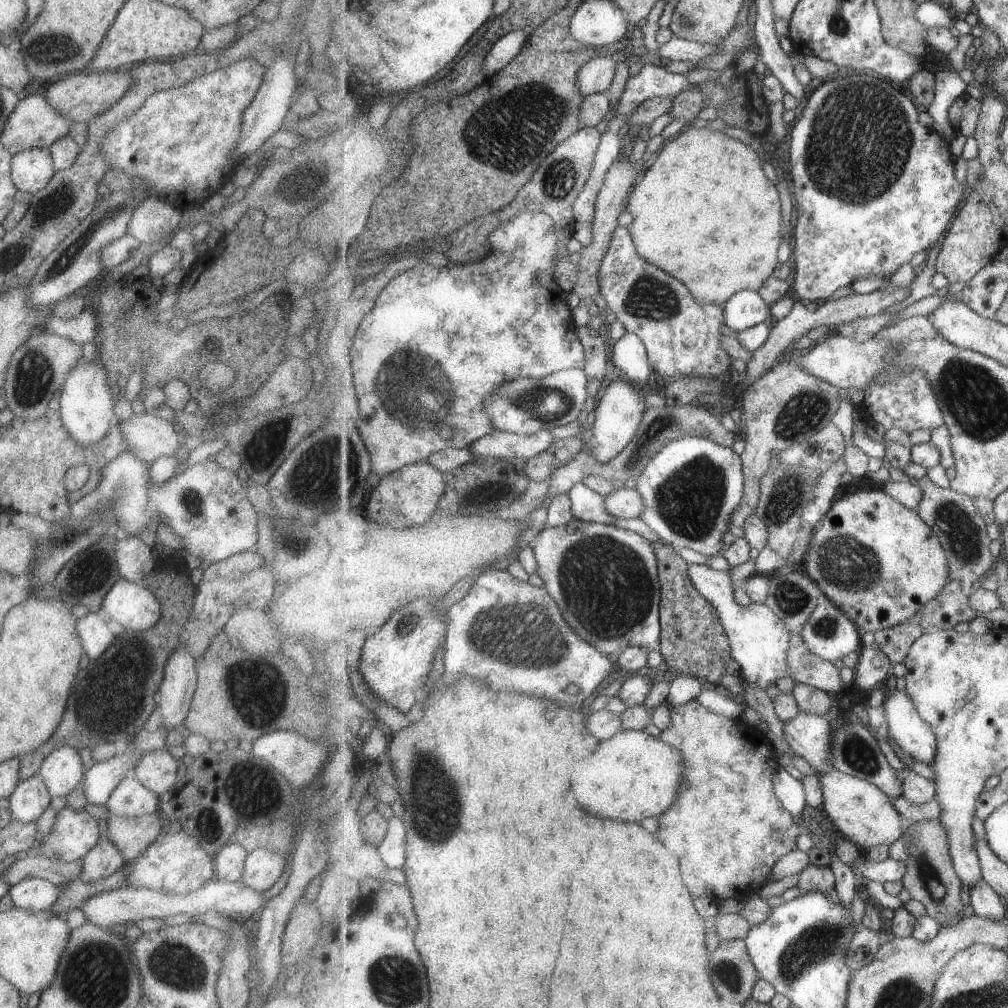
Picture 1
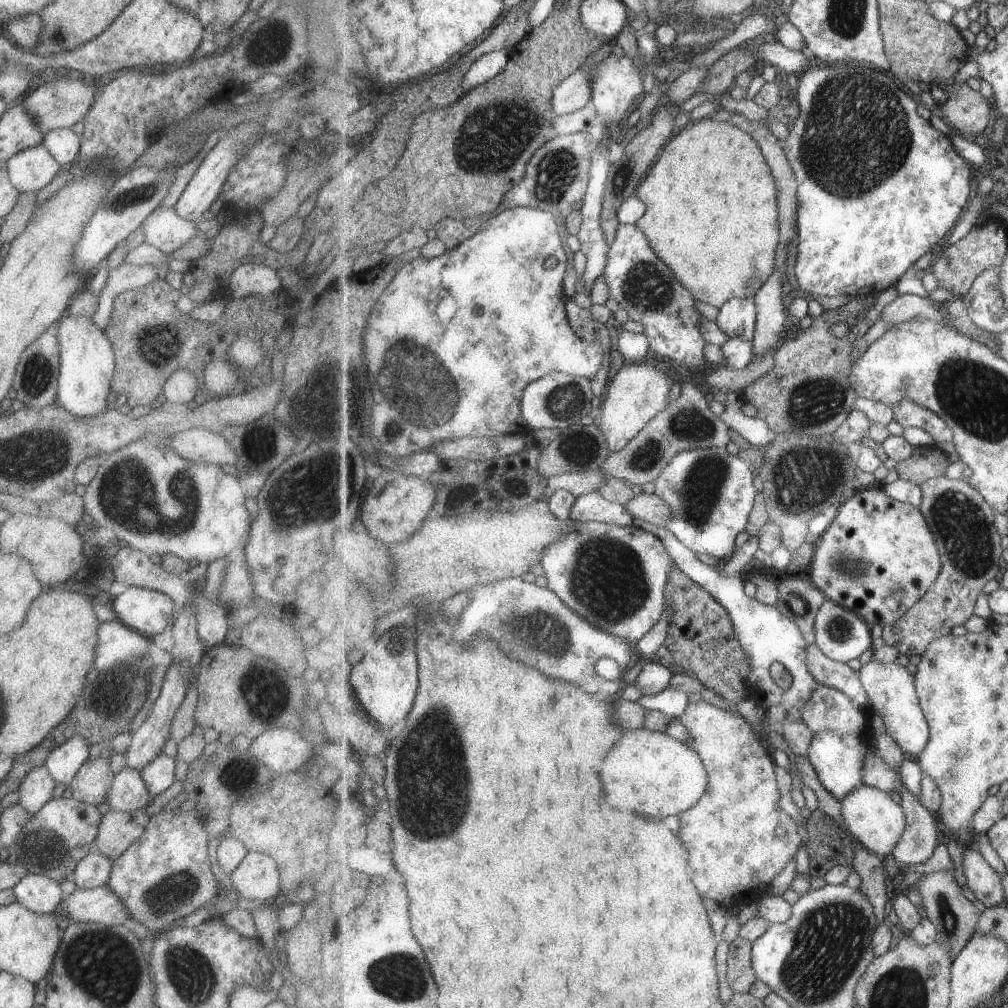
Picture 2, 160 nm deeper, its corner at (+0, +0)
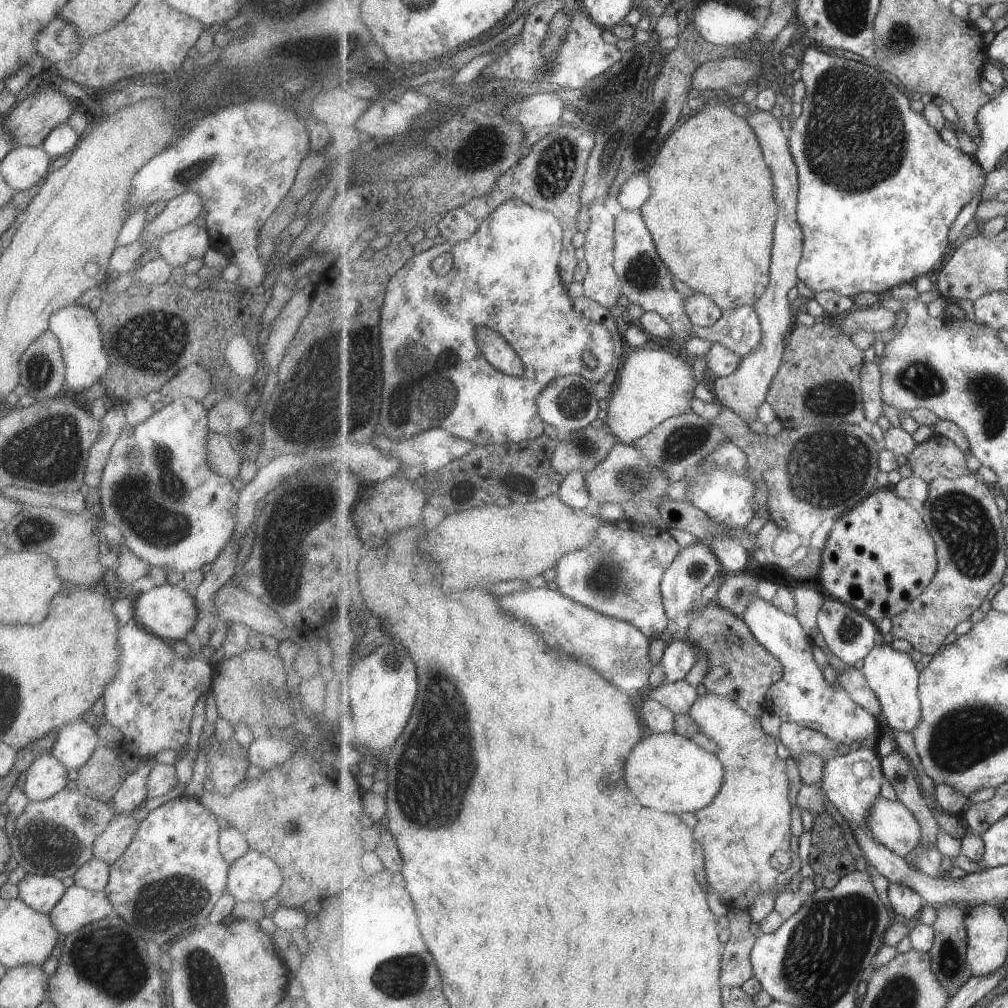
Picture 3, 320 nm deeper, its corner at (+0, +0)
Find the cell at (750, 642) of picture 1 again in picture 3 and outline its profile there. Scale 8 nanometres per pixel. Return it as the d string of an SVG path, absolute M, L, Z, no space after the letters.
M757 597L750 602L743 620L751 627L759 642L783 663L786 670L784 678L771 687L768 692L765 704L767 710L773 711L784 721L796 722L798 725L817 730L839 744L849 745L851 742L861 742L867 736L879 736L884 731L880 716L868 711L863 705L857 704L846 688L843 688L843 685L839 683L839 680L833 684L823 676L822 666L817 664L817 660L813 656L813 641L795 615L787 614L771 601Z

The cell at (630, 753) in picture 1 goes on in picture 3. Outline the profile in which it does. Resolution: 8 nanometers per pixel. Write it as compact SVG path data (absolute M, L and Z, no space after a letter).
M653 733L635 746L627 758L627 782L643 806L663 812L697 812L709 806L723 788L726 772L717 754L709 752L691 736Z

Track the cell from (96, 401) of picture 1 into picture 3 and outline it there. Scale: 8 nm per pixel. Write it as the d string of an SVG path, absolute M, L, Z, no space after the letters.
M70 304L51 312L48 329L58 340L64 360L64 393L72 396L77 391L97 384L107 370L108 358L102 347L99 325L94 313L79 304Z

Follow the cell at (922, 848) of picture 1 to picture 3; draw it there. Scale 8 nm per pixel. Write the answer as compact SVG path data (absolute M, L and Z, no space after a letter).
M952 902L952 906L943 903L936 905L935 908L937 917L932 926L936 932L936 939L934 945L931 947L930 953L935 974L952 997L961 990L961 987L974 974L967 964L968 930L966 918L969 914L969 907L968 904Z

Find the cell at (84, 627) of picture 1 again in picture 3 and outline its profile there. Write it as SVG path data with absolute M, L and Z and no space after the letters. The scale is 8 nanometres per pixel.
M132 623L119 627L117 640L121 646L119 668L117 668L119 672L103 692L104 718L122 734L122 739L117 746L127 756L135 756L139 759L154 757L161 750L179 751L179 748L187 742L189 721L197 698L212 686L211 672L213 670L210 664L200 656L195 656L193 659L177 656L169 647L169 642L160 639L156 634L141 626L132 625Z

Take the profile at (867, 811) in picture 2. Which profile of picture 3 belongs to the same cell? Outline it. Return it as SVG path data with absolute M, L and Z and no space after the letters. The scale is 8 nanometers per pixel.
M879 797L873 805L869 824L874 837L905 858L922 840L922 826L914 812L901 801Z

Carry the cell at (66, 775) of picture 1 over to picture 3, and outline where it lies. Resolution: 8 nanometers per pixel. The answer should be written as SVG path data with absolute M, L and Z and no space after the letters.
M83 719L69 722L57 731L50 753L70 771L87 762L100 743L97 731Z

